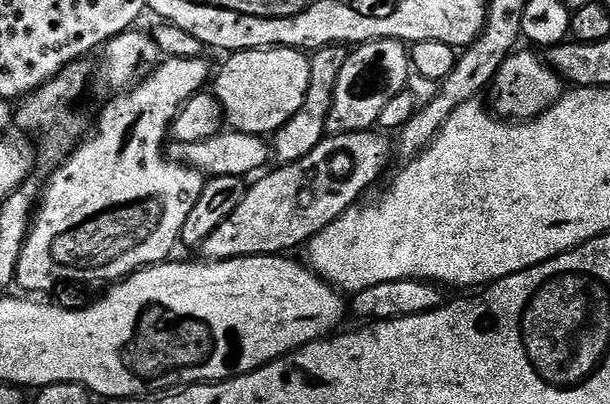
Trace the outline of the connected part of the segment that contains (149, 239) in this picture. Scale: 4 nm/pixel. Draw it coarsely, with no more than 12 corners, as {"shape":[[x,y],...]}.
{"shape":[[204,57],[113,96],[44,183],[16,285],[178,249],[207,178],[168,157]]}

